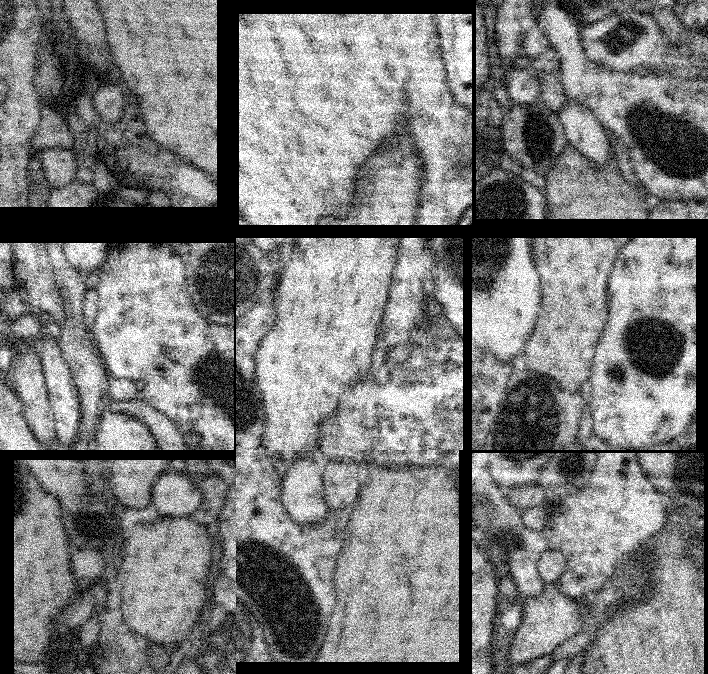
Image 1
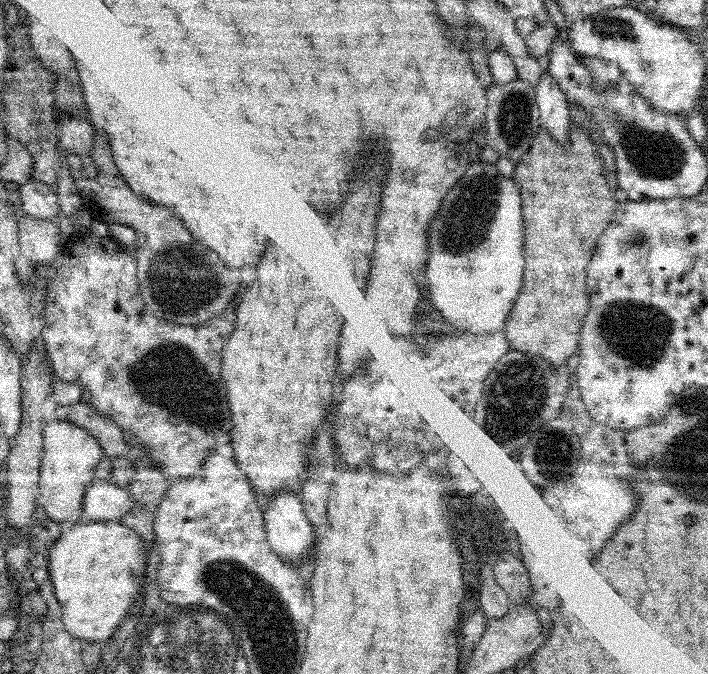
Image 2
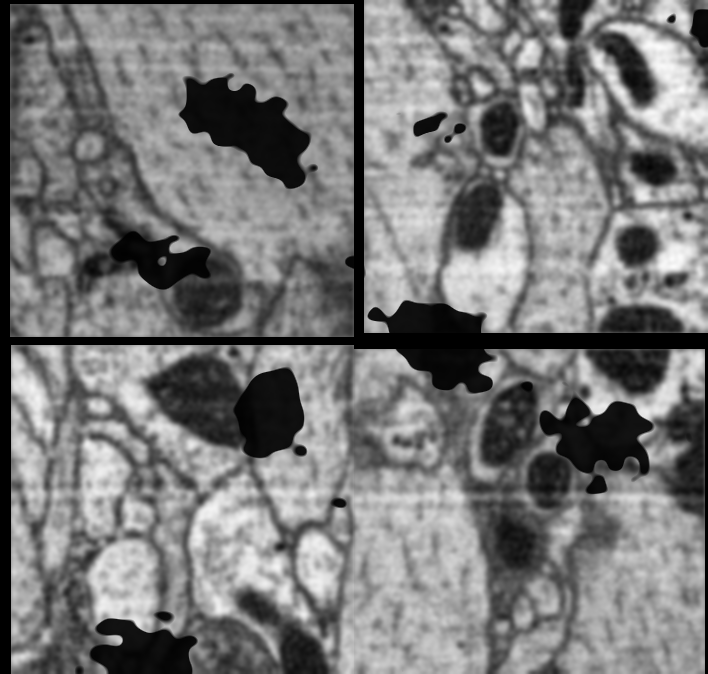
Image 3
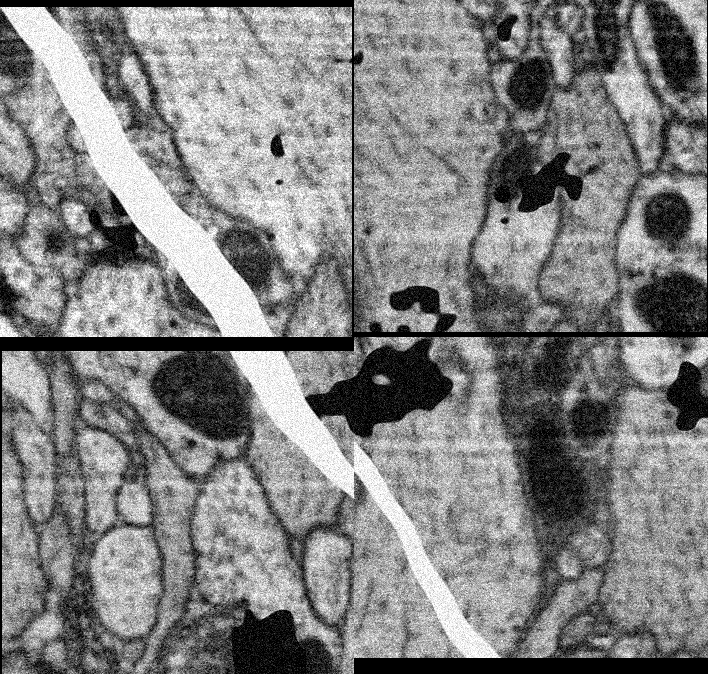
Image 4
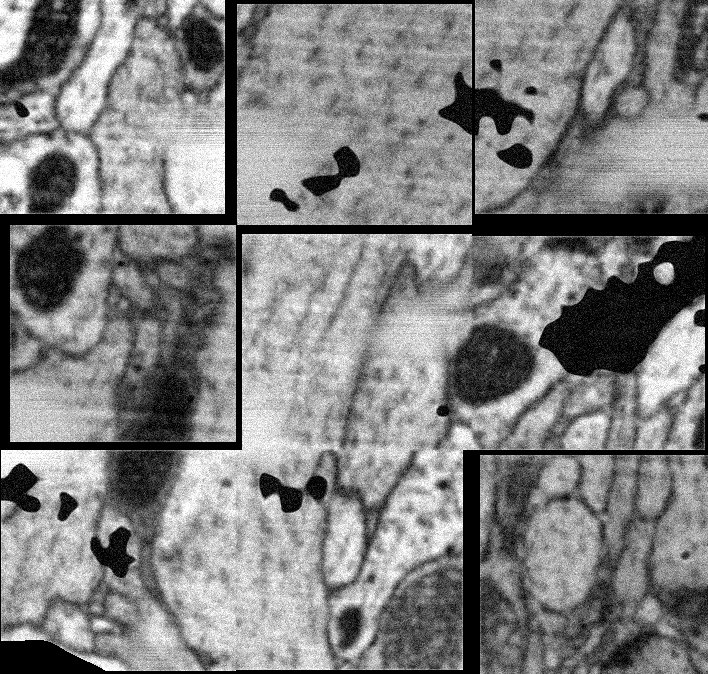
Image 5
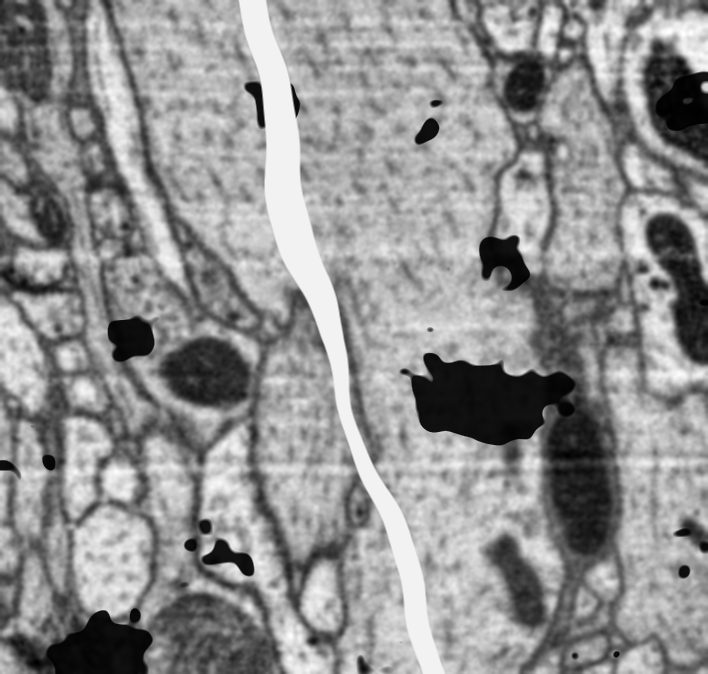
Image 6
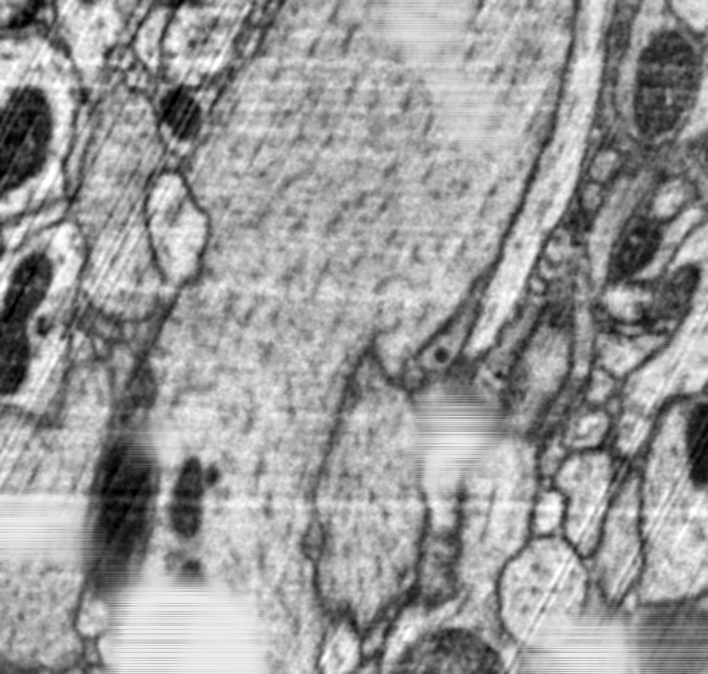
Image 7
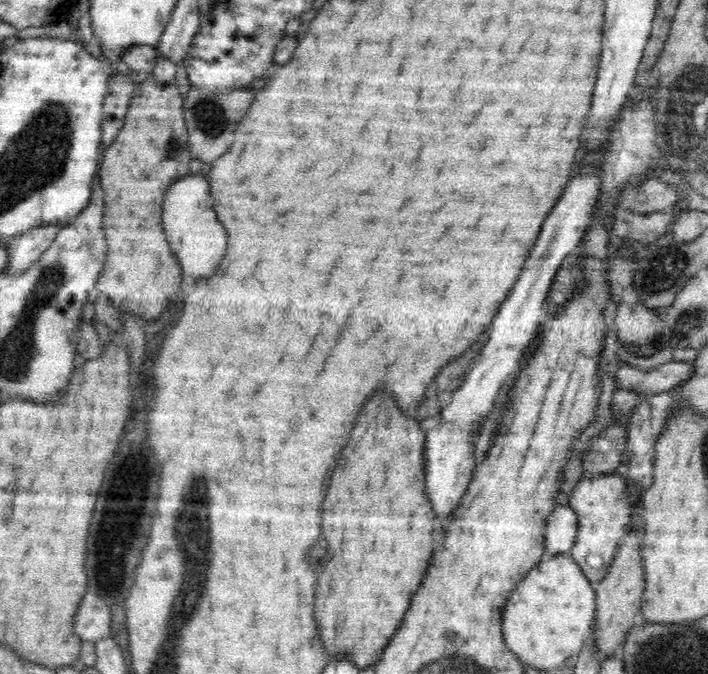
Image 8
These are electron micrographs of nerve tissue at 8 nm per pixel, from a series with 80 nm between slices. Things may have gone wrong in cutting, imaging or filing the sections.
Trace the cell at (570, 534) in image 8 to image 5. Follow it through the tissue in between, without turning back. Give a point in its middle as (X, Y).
(559, 477)

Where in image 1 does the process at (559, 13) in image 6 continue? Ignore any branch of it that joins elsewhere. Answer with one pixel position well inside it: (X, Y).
(583, 131)

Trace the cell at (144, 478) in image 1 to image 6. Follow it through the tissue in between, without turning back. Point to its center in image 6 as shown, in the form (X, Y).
(84, 444)

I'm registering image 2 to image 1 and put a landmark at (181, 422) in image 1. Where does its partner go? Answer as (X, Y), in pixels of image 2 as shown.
(132, 421)

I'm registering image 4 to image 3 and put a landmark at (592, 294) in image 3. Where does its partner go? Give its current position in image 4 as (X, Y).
(621, 261)

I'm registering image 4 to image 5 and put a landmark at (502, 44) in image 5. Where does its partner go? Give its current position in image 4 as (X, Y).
(246, 64)

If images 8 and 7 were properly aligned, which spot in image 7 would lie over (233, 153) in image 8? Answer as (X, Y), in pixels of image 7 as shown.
(209, 146)

